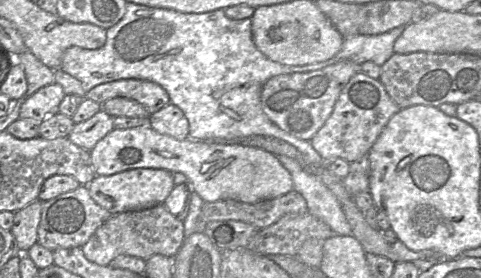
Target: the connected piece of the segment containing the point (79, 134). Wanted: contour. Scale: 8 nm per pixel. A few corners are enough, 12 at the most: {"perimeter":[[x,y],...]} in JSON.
{"perimeter":[[101,109],[74,124],[67,138],[91,151],[114,129],[114,118]]}

